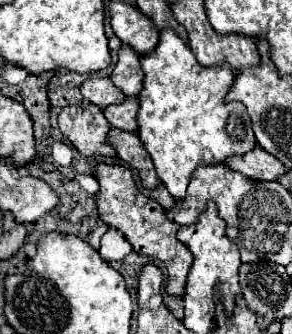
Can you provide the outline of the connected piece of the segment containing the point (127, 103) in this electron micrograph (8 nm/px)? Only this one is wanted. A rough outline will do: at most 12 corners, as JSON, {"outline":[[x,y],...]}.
{"outline":[[138,98],[104,108],[110,126],[136,132]]}

